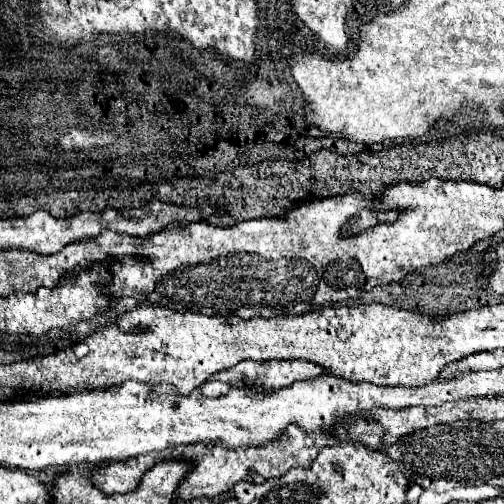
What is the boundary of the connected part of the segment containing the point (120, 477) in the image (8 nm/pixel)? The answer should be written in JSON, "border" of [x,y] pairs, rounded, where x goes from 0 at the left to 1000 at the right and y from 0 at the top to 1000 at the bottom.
{"border":[[[262,909],[250,917],[226,917],[206,929],[187,933],[187,956],[206,976],[258,976],[274,964],[286,940],[286,913]]]}

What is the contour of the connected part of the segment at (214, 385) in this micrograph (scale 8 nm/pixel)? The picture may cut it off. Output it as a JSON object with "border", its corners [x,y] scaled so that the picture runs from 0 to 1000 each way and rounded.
{"border":[[[413,754],[409,762],[397,766],[397,774],[405,778],[405,786],[417,786],[417,790],[429,790],[429,786],[444,786],[456,766],[448,758],[429,758],[429,754]]]}

